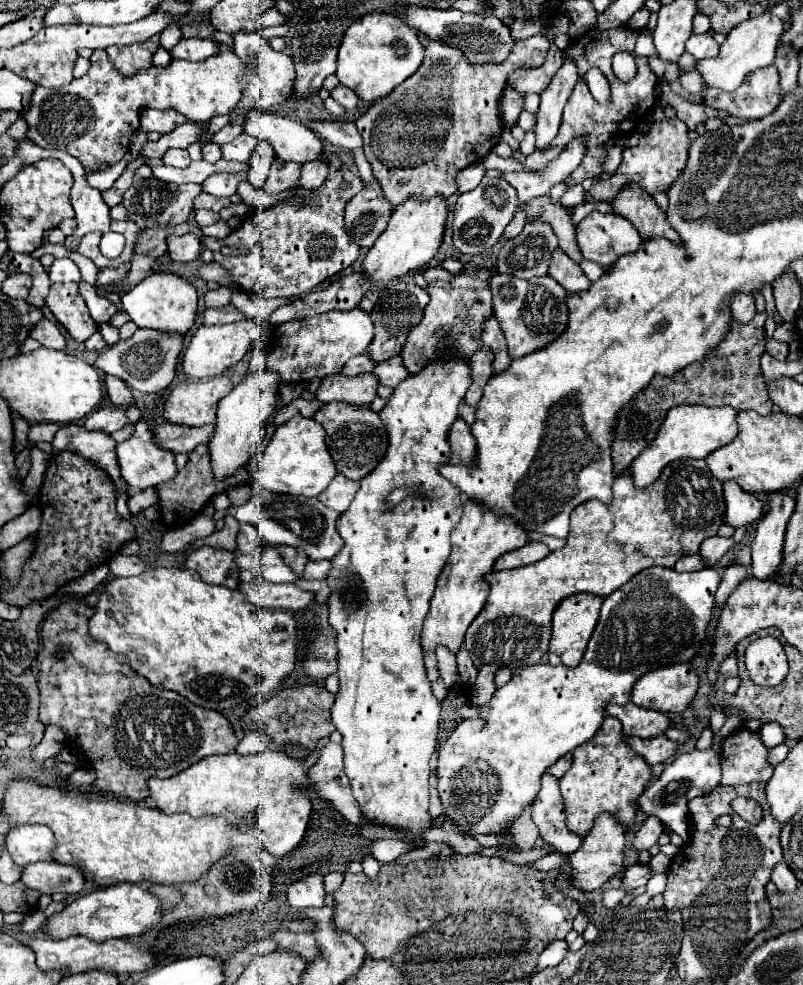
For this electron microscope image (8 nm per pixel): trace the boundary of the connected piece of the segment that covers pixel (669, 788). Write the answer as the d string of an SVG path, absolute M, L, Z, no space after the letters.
M692 750L688 754L680 754L670 766L664 768L660 778L652 780L644 794L636 798L636 808L646 816L656 816L668 830L676 832L684 842L690 840L690 826L688 826L688 808L686 802L710 794L720 784L720 758L714 750Z

